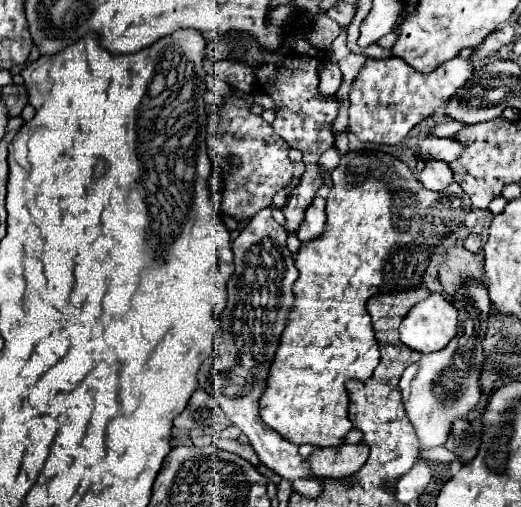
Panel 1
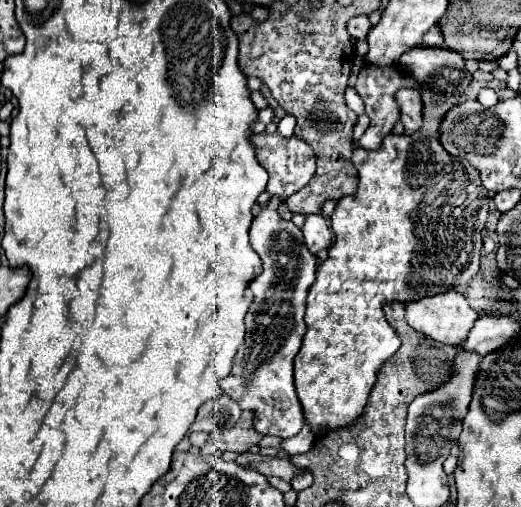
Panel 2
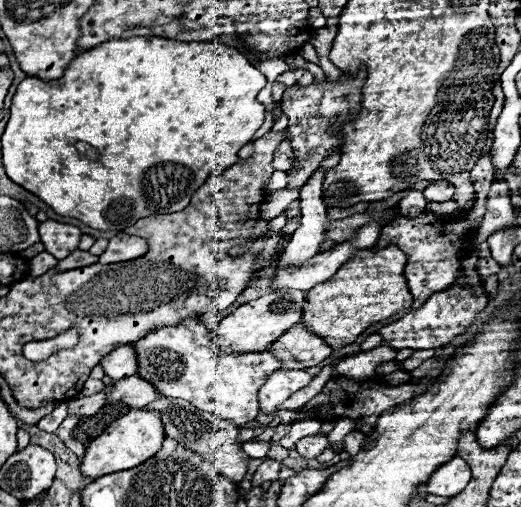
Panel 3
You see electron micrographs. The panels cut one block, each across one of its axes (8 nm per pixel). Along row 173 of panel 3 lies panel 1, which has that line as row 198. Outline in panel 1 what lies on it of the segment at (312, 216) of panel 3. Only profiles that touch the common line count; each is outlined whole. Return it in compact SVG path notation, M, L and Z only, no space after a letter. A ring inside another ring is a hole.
M316 196L316 200L312 200L312 204L308 206L304 224L300 224L296 236L300 238L300 242L310 242L322 236L324 228L326 228L326 200Z

